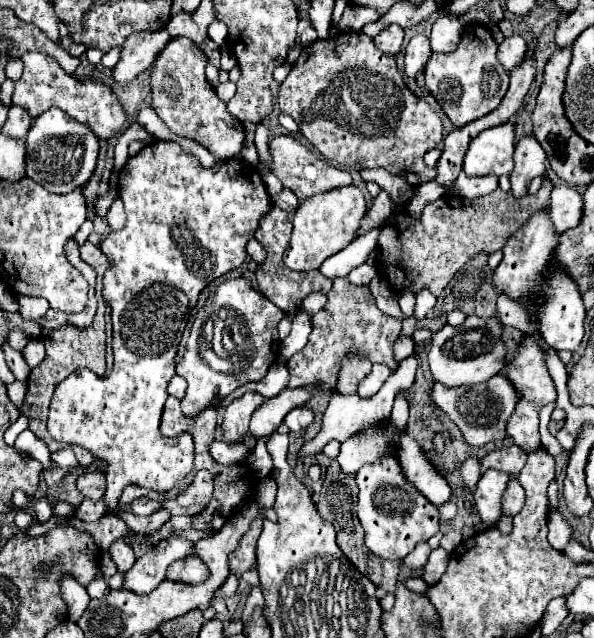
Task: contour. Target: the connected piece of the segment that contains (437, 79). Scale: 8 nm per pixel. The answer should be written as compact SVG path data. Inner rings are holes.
M467 25L459 47L451 55L433 53L425 65L427 87L455 127L465 127L467 123L485 117L497 109L505 97L509 87L509 73L497 61L495 53L497 43L493 41L491 31L483 25Z

